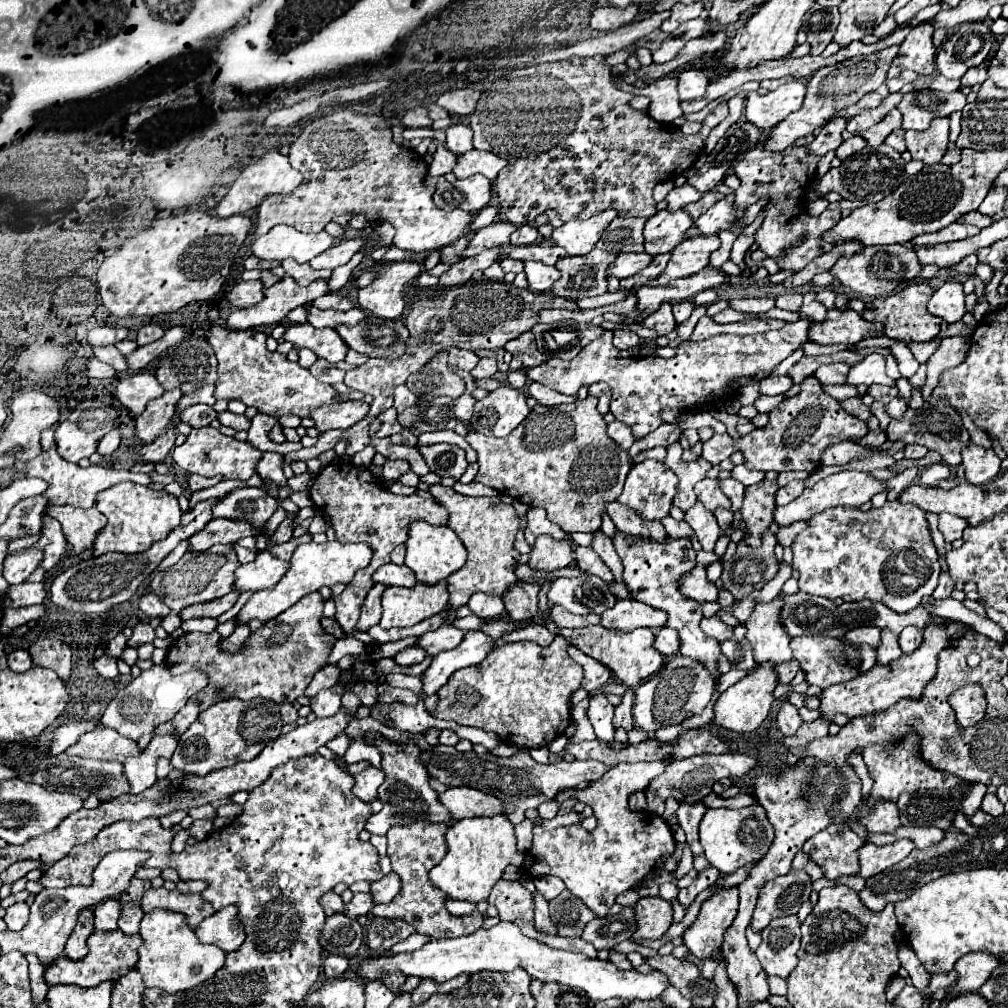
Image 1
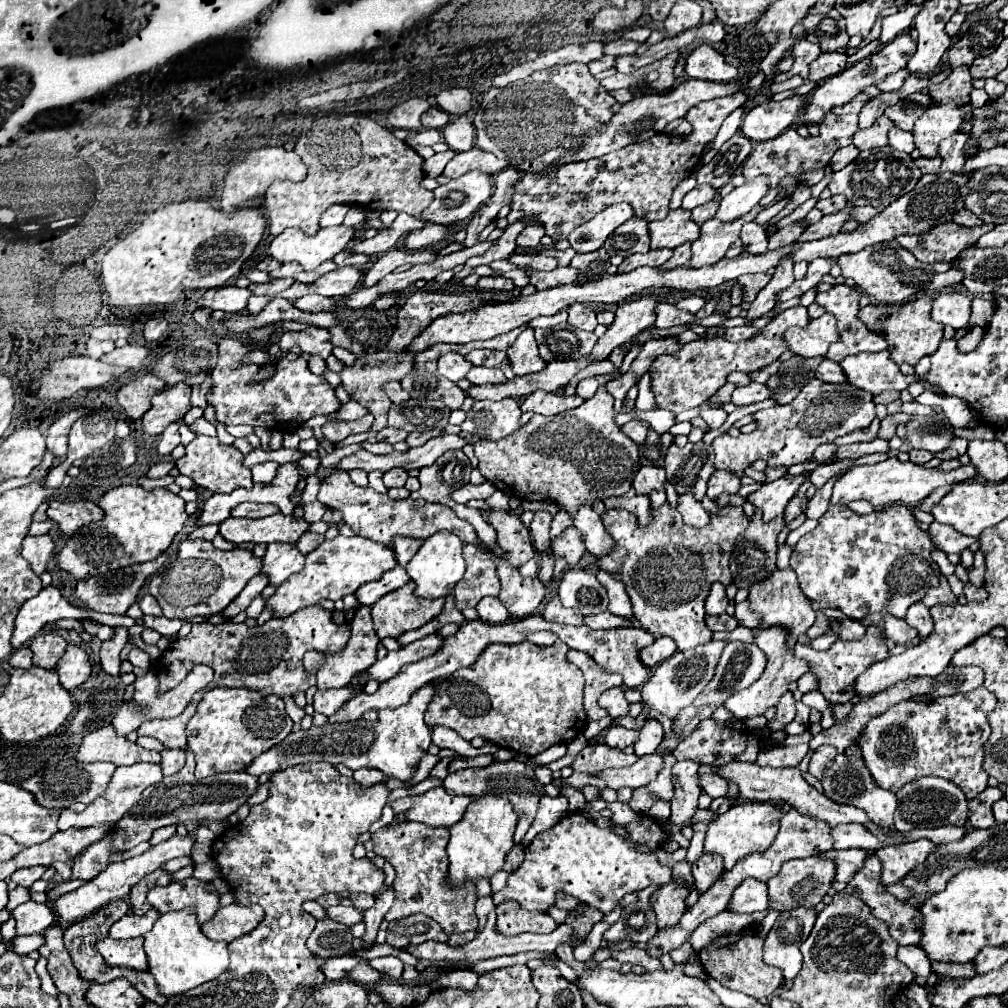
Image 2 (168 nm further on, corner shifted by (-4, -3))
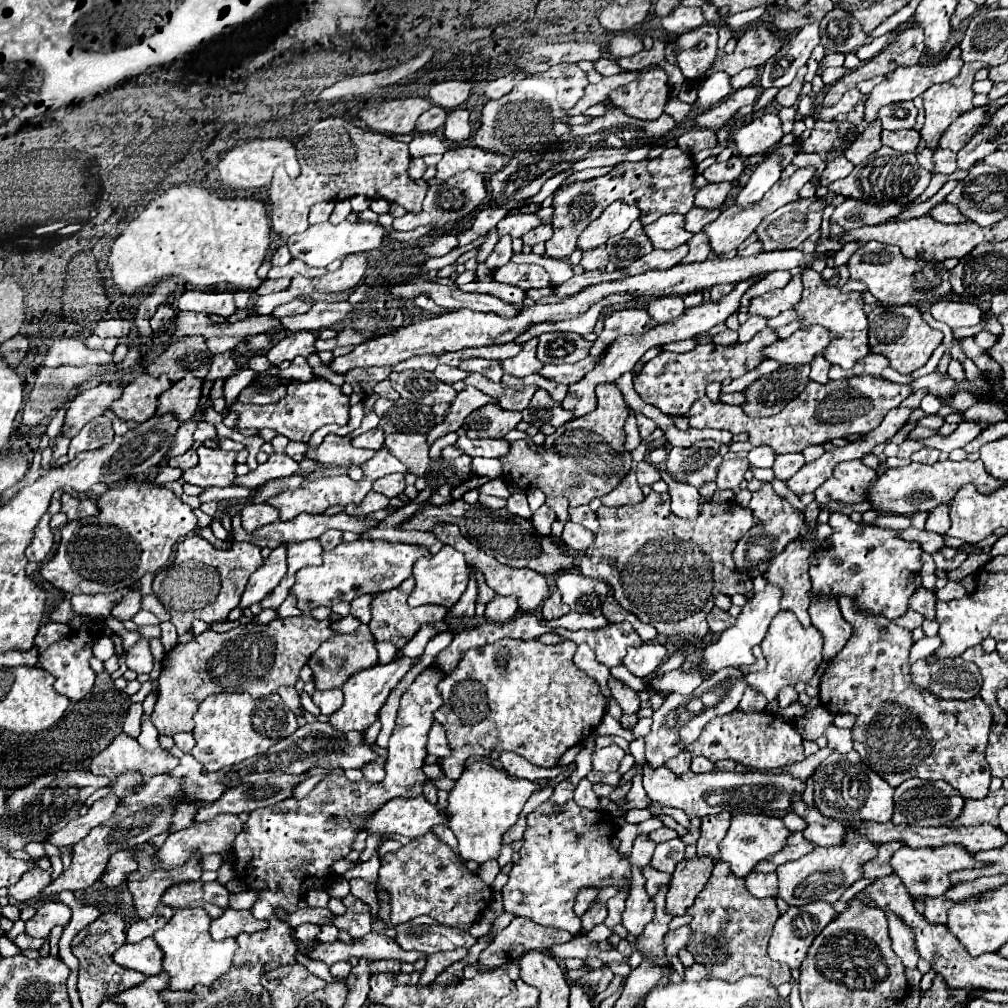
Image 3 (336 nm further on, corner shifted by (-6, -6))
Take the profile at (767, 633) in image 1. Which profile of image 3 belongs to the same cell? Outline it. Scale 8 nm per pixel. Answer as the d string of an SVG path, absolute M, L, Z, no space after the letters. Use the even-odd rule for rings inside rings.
M790 542L770 564L768 572L764 574L768 584L774 584L782 590L780 608L792 610L796 618L802 622L804 628L810 626L810 614L808 606L810 600L806 592L810 590L810 578L808 578L808 556L816 548L816 544L798 544Z

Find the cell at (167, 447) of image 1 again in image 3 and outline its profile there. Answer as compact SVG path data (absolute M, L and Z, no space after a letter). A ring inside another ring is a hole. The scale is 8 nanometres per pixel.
M188 420L188 422L182 422L180 428L176 430L174 434L174 440L170 444L170 450L168 450L168 456L178 456L178 454L184 454L186 450L190 450L192 446L192 434L196 430L196 422L194 420Z

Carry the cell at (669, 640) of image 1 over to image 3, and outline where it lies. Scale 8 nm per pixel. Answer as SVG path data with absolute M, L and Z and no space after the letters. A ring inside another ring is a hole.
M644 642L640 648L630 648L624 666L638 678L648 678L666 660L666 648L658 642Z

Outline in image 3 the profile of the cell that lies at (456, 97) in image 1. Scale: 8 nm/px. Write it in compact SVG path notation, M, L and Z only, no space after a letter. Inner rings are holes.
M446 80L438 82L436 86L430 88L430 100L432 104L444 108L444 110L454 110L460 108L462 104L468 102L470 98L470 82L462 80Z

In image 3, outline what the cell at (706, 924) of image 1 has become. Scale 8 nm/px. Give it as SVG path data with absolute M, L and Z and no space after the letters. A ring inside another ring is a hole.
M750 872L746 878L746 888L754 898L766 898L766 896L776 896L778 894L778 880L776 872L772 874L762 874L762 872Z

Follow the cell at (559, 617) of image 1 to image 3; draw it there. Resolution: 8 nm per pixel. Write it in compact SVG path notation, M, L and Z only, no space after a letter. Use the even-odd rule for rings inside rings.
M558 590L552 592L552 594L544 600L544 604L542 604L542 618L544 618L544 620L560 618L560 616L564 616L566 612L570 612L570 608L566 608L566 604L562 604Z

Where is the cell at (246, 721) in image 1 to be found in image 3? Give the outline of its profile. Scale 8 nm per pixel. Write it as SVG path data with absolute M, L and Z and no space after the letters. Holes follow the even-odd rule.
M214 694L200 702L198 712L194 714L194 722L196 722L196 728L192 734L194 734L196 746L192 750L192 756L204 766L204 772L216 772L224 766L232 766L246 758L264 754L270 746L278 744L278 740L290 736L298 728L296 716L286 708L286 704L278 694L270 694L264 698L252 698L250 694Z

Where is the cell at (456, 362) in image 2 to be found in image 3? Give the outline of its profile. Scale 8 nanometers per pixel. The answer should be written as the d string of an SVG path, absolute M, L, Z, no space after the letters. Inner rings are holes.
M438 366L434 370L434 376L438 376L438 380L442 380L446 384L452 384L456 380L464 380L468 376L468 372L460 370L460 368L452 368L452 366Z

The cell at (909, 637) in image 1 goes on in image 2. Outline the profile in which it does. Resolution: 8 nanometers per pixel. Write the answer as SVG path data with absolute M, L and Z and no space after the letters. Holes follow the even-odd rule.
M920 601L908 609L906 621L908 621L908 625L912 625L912 627L918 629L920 639L926 639L926 637L932 633L932 629L934 629L930 611L928 611L928 607L926 607L924 603L920 603Z

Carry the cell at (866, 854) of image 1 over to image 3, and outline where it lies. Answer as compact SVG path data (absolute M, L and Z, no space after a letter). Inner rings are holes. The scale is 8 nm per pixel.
M942 846L942 848L920 848L920 850L912 850L912 848L900 848L898 852L894 852L894 856L890 858L890 866L892 870L902 878L906 890L910 896L942 896L946 892L946 888L950 888L950 880L948 874L954 870L964 870L964 868L978 868L982 864L978 864L970 852L966 852L962 846Z

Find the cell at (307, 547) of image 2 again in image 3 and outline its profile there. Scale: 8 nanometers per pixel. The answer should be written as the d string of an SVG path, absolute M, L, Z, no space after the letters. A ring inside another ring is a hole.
M328 530L326 534L322 534L322 536L318 538L318 542L322 544L324 550L330 550L330 548L334 548L338 542L342 542L342 532L338 532L338 530Z

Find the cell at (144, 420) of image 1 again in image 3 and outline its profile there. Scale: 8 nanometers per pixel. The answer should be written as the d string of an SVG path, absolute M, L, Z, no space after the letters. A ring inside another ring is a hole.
M184 376L182 380L174 382L166 392L158 396L156 416L172 414L178 422L190 420L200 400L200 388L202 388L202 380L194 376Z

